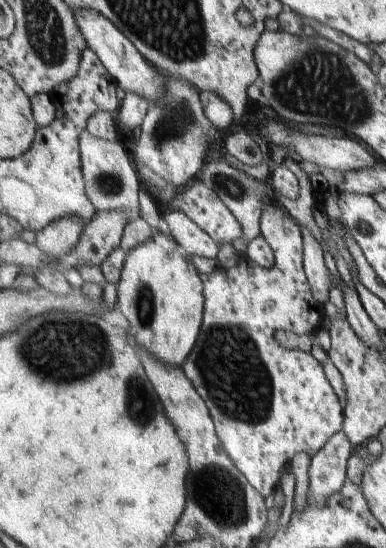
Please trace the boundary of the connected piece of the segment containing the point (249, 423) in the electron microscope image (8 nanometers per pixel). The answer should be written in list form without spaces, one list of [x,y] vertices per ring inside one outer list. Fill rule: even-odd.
[[[269,207],[264,212],[262,226],[265,229],[267,239],[270,245],[274,248],[276,254],[275,266],[265,268],[257,264],[251,257],[243,258],[241,264],[237,264],[235,268],[224,270],[218,268],[209,274],[201,274],[204,282],[204,293],[206,294],[206,308],[204,310],[204,323],[202,333],[199,335],[199,340],[195,343],[194,349],[189,357],[184,362],[184,371],[195,385],[198,393],[206,400],[207,406],[210,408],[211,416],[214,418],[216,430],[219,438],[222,441],[223,448],[230,454],[234,460],[235,466],[249,479],[249,482],[259,491],[263,498],[269,498],[271,494],[275,494],[275,488],[279,483],[279,476],[285,468],[285,464],[291,460],[291,456],[295,452],[305,452],[309,455],[315,454],[327,442],[327,439],[341,430],[341,406],[339,400],[335,396],[335,392],[331,390],[329,382],[325,380],[325,374],[321,370],[321,366],[317,364],[317,360],[313,360],[310,353],[301,352],[300,349],[285,349],[279,346],[279,342],[275,340],[275,332],[277,330],[285,330],[285,332],[293,332],[298,335],[307,335],[319,324],[321,316],[317,310],[317,302],[313,302],[311,298],[310,283],[305,280],[303,268],[301,268],[301,236],[297,230],[296,221],[287,214],[282,207]]]

